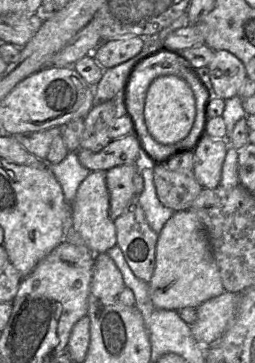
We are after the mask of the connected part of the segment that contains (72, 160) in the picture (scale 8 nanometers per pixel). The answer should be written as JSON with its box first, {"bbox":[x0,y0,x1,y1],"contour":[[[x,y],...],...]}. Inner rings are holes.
{"bbox":[48,152,90,203],"contour":[[[68,152],[66,157],[60,163],[48,166],[62,188],[64,199],[71,203],[80,183],[87,177],[90,171],[80,164],[76,152]]]}

